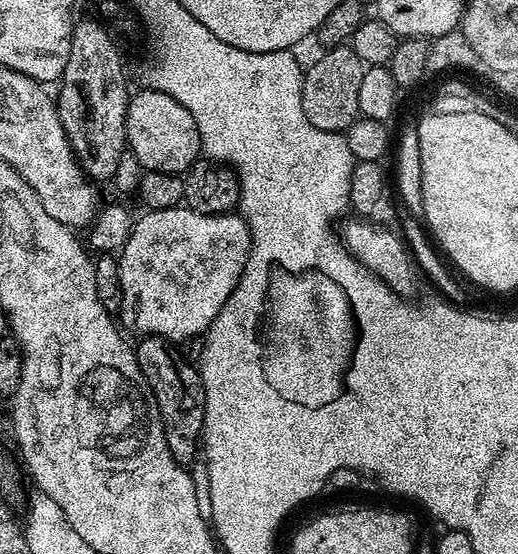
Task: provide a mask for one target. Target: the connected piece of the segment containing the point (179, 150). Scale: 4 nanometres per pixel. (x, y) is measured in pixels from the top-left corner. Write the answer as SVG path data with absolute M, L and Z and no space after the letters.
M145 90L134 92L126 107L126 142L128 150L135 155L143 169L151 172L185 173L199 159L202 139L192 122L192 114L163 92Z

